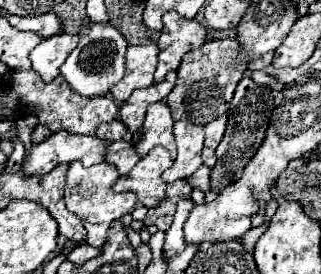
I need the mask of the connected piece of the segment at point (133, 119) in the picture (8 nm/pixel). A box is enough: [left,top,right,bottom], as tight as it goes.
[119,72,175,132]

